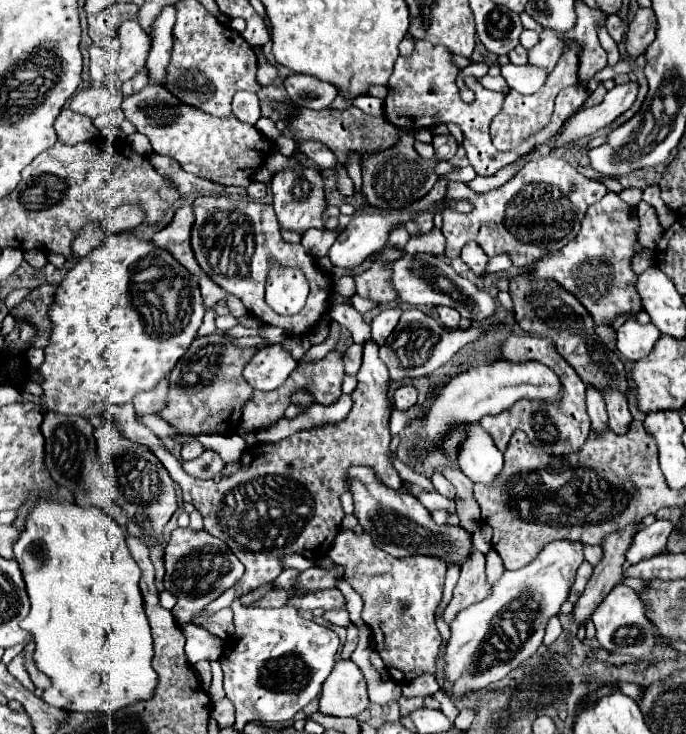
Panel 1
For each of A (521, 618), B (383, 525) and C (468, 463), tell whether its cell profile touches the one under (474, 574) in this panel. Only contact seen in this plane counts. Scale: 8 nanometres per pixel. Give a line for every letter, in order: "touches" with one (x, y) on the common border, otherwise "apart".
A: touches (471, 604)
B: touches (468, 555)
C: apart

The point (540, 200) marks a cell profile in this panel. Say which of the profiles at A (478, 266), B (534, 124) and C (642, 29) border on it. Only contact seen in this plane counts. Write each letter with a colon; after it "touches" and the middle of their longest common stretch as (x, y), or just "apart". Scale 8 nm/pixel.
A: touches (477, 244)
B: apart
C: apart

